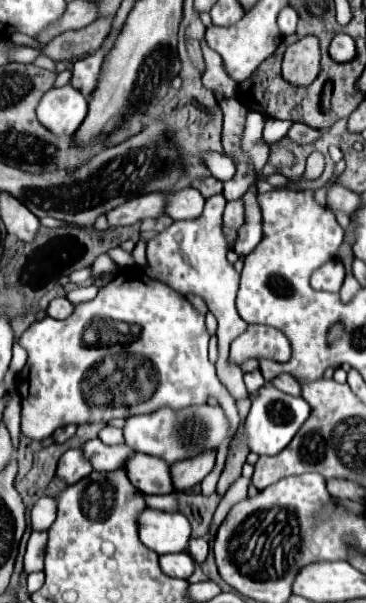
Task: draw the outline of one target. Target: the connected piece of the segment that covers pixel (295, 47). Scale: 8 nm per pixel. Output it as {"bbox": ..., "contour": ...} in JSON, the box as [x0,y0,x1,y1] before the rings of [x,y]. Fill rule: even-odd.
{"bbox":[283,37,319,87],"contour":[[[303,37],[293,43],[283,57],[283,77],[299,87],[307,87],[319,75],[319,43],[315,37]]]}

